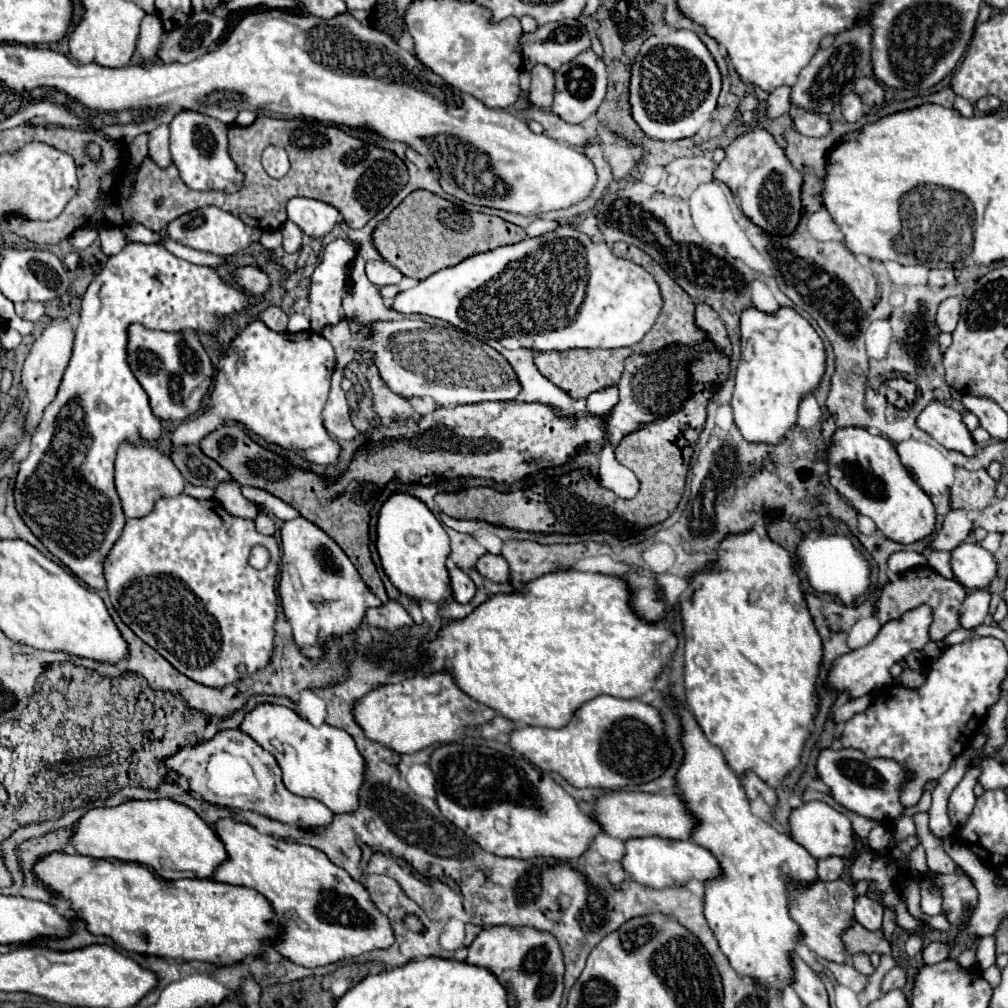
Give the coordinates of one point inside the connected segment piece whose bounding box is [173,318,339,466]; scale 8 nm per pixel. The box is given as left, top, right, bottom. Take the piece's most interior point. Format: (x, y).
(275, 385)

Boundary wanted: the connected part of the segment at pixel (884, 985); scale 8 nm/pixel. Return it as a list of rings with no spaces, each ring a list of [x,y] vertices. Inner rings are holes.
[[[895,966],[893,970],[889,970],[881,982],[881,992],[889,992],[889,990],[895,990],[895,988],[903,988],[905,986],[905,970]]]

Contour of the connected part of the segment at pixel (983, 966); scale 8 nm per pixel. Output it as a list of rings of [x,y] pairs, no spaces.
[[[985,936],[979,942],[977,948],[977,968],[979,970],[987,970],[989,966],[995,964],[997,952],[995,952],[995,936]]]

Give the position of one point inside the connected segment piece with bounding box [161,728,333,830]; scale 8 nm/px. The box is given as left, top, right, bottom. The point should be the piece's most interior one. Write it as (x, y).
(231, 769)

